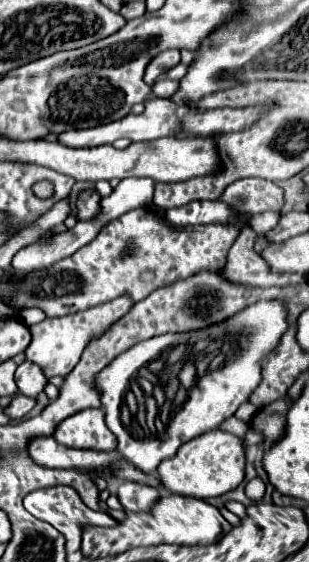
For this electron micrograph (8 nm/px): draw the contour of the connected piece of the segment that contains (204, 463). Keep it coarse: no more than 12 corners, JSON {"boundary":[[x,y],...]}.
{"boundary":[[221,428],[161,462],[161,484],[203,498],[245,478],[243,438]]}

